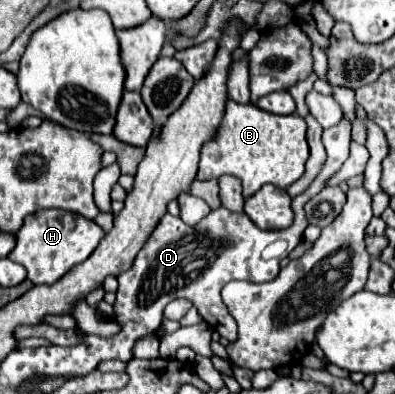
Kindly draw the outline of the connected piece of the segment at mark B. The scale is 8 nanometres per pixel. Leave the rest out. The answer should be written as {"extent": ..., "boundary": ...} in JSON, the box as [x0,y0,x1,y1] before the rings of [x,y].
{"extent":[197,100,309,198],"boundary":[[[229,100],[219,132],[221,134],[207,142],[201,152],[197,180],[221,178],[225,174],[237,176],[243,182],[243,198],[249,198],[263,184],[289,188],[295,180],[301,178],[309,158],[307,126],[303,118],[295,114],[277,116],[263,112],[255,104],[237,104]]]}

